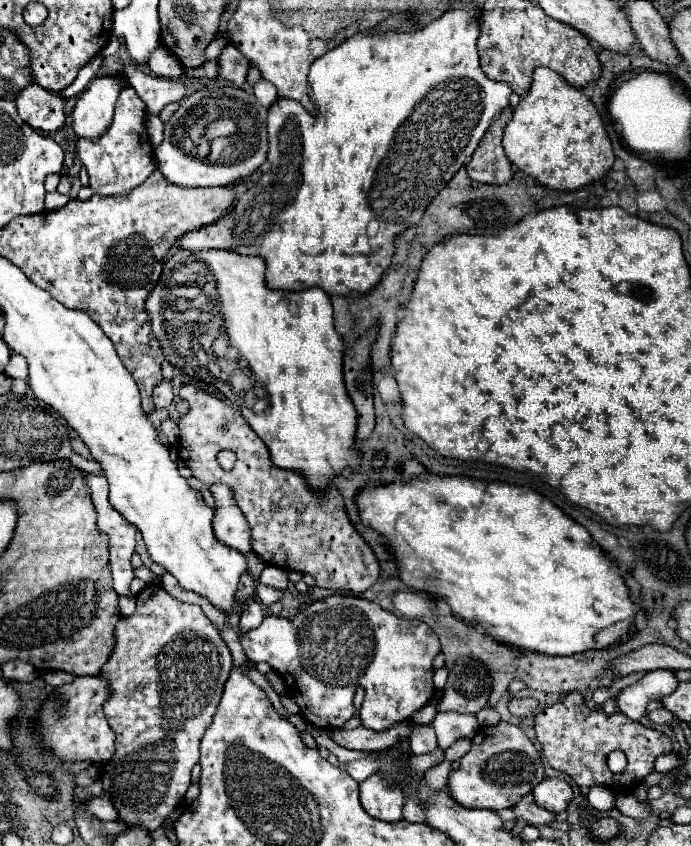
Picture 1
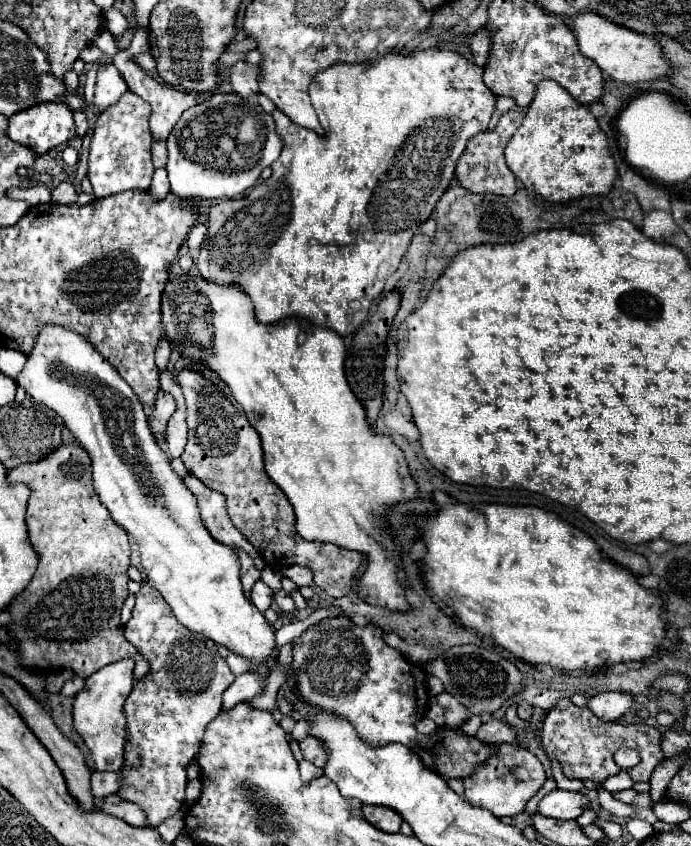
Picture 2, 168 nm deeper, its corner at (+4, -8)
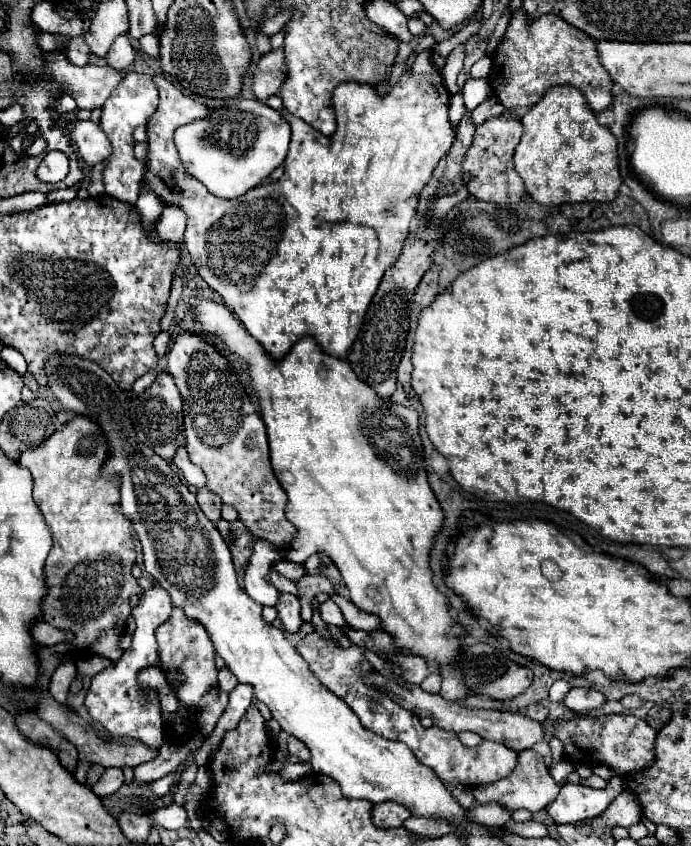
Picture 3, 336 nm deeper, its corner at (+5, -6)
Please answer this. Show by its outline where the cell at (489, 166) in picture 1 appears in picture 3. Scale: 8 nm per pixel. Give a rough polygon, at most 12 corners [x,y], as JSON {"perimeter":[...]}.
{"perimeter":[[510,112],[476,128],[462,160],[474,198],[512,204],[524,182],[512,168],[522,122]]}

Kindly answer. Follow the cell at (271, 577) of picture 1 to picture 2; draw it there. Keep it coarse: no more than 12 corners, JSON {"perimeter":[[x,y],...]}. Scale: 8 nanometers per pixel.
{"perimeter":[[283,590],[275,594],[281,612],[295,610],[293,598]]}

